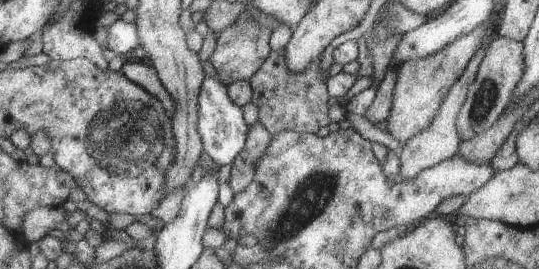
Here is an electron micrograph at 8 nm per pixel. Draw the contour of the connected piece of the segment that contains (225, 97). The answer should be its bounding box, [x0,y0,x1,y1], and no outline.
[198,76,249,167]

